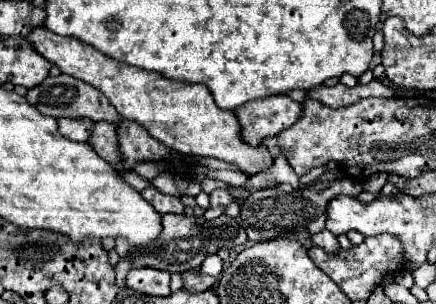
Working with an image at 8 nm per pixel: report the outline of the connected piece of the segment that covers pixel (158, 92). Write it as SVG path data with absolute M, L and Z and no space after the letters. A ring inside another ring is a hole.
M44 26L30 30L26 38L32 48L48 62L58 66L62 74L74 76L98 88L114 104L120 116L140 122L152 138L160 140L168 148L180 154L220 158L236 164L250 174L264 172L272 166L274 160L264 146L252 148L242 142L236 114L220 110L208 88L188 82L168 82L168 78L160 78L160 74L116 62L106 54L100 54L100 50L96 50L94 46L88 46L86 42L80 42L72 36L58 36Z

